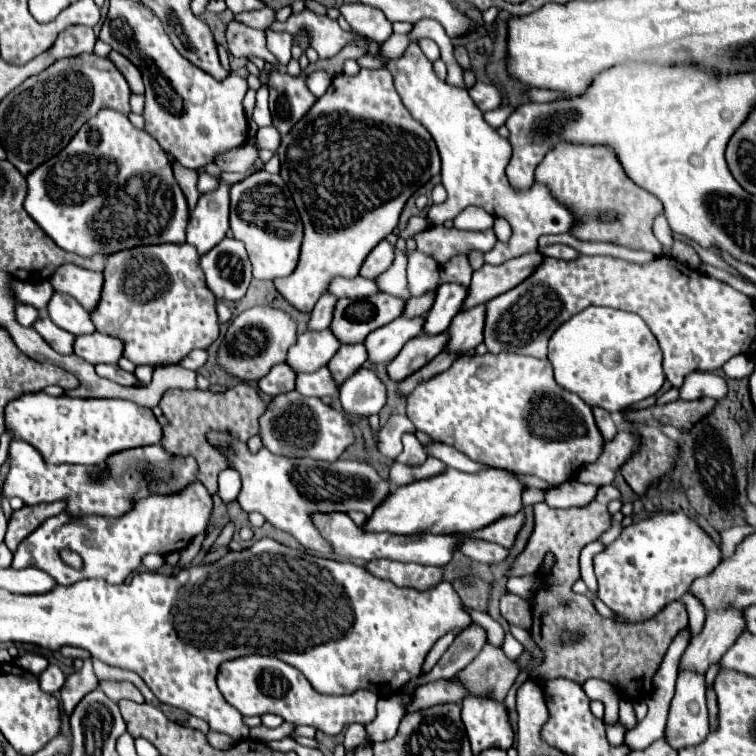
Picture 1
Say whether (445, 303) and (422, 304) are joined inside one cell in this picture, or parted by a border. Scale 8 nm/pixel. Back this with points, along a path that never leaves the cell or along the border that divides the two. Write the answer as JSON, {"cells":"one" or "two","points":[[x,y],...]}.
{"cells":"two","points":[[425,317],[426,314],[432,309],[432,306],[434,305],[437,290]]}

